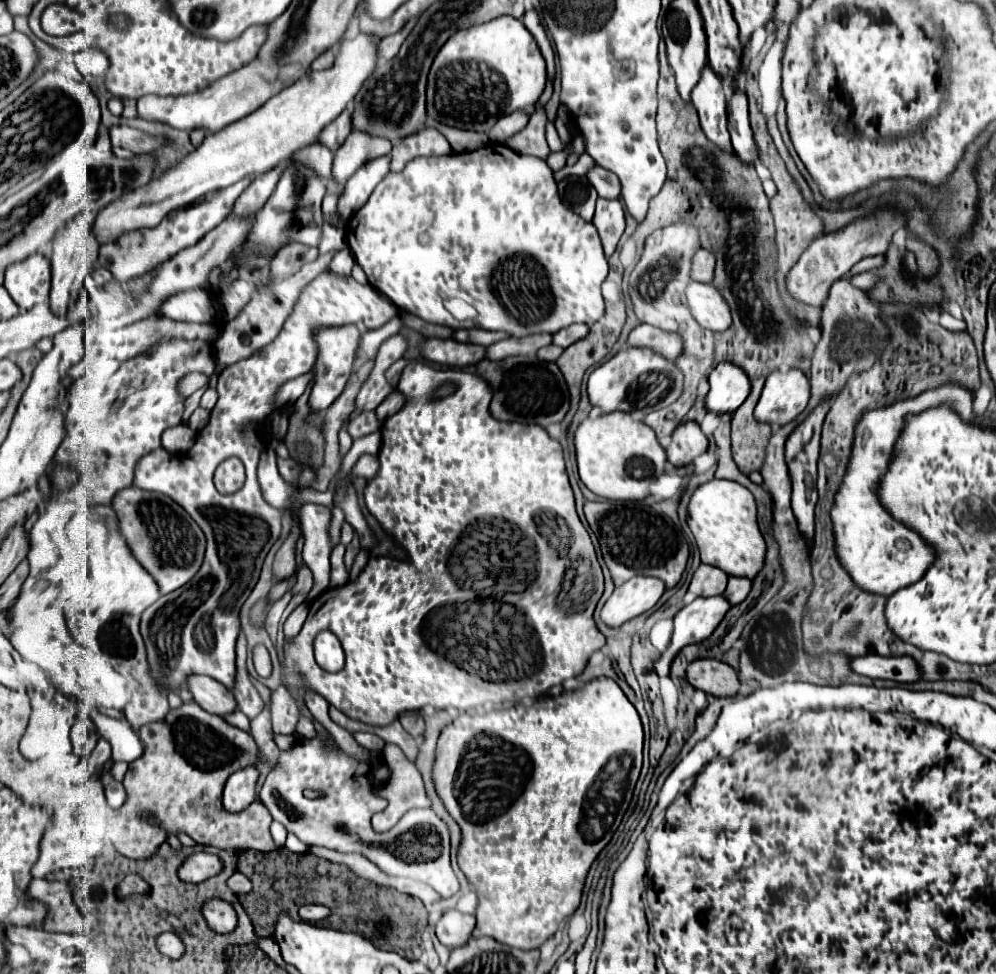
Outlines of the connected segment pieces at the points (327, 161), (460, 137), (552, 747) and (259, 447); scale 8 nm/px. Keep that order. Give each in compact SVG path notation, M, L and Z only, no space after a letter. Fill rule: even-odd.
M315 141L315 143L295 151L295 155L291 159L299 159L299 163L307 163L311 167L311 171L319 171L319 179L323 179L327 191L337 195L337 197L341 197L343 195L343 187L335 187L335 183L331 183L333 157L335 155L331 151L327 151L327 147L323 147L323 143Z
M441 123L433 125L435 129L439 129L447 141L451 143L455 153L463 153L463 151L475 151L479 147L485 147L489 143L489 137L485 133L477 133L477 131L459 131L455 127L443 127Z
M597 677L575 691L563 691L559 695L535 701L531 707L515 705L509 709L495 709L483 715L463 713L453 723L441 729L433 779L437 785L437 793L443 799L447 811L459 823L463 831L463 843L459 849L457 861L459 861L461 871L465 873L465 877L477 889L477 895L479 895L479 907L475 913L477 927L473 931L473 937L487 935L509 947L539 949L559 929L561 921L565 921L579 907L589 867L595 861L595 857L601 853L601 849L611 841L613 833L619 827L623 813L627 811L631 803L633 789L641 773L641 765L643 765L643 725L641 725L639 713L631 705L631 701L625 697L621 687L609 677ZM609 761L611 761L611 777L609 775L603 777L601 771Z
M333 271L321 273L317 279L313 279L301 293L293 313L287 317L283 323L283 329L279 335L271 341L271 345L261 347L251 355L251 359L241 359L227 369L221 371L219 383L217 383L217 393L219 399L211 411L211 421L209 425L197 433L195 445L187 451L185 457L175 457L167 453L165 449L155 449L147 453L135 469L135 483L141 489L147 491L159 491L175 499L203 529L207 537L207 551L205 551L205 561L195 575L185 587L161 595L147 611L141 615L141 637L147 647L147 663L151 663L151 675L167 687L165 693L177 693L179 689L187 687L187 675L207 675L213 677L215 681L223 683L225 687L233 689L235 685L235 639L239 635L239 611L241 605L247 601L249 593L253 591L261 565L265 555L269 553L271 545L281 533L281 509L275 509L265 503L261 497L261 489L257 483L257 463L259 455L263 451L263 441L261 441L261 431L259 425L265 421L265 417L273 411L273 397L285 381L299 377L303 373L309 373L313 369L315 357L317 357L317 345L313 341L313 329L317 327L331 327L331 325L347 325L347 323L359 323L363 329L375 329L385 325L389 319L397 316L398 308L383 293L379 293L371 285L361 285L357 283L351 275L339 275ZM237 455L247 471L245 487L239 489L233 495L221 495L215 485L213 485L213 471L215 467L231 457Z

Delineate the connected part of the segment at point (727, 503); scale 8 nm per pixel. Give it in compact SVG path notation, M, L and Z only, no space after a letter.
M713 479L693 493L687 507L687 524L695 535L701 561L723 569L731 577L749 577L763 569L765 539L757 525L757 503L749 489L735 481Z

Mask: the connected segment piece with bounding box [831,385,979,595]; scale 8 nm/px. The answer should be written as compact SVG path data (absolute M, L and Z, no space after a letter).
M943 385L939 389L925 391L915 399L867 411L863 413L863 419L855 429L851 461L843 483L835 495L831 519L837 555L843 567L849 571L855 585L869 593L891 595L899 587L909 587L923 577L923 571L927 571L931 563L935 563L935 551L931 551L931 547L927 547L927 543L923 543L919 535L911 531L911 527L903 527L903 523L891 519L891 515L883 511L883 505L875 495L875 487L879 487L879 479L887 475L887 467L891 465L891 451L895 449L895 439L899 439L899 431L903 429L903 419L907 415L917 415L919 411L925 411L925 407L937 407L939 403L955 407L965 423L979 421L973 413L971 393L959 385Z

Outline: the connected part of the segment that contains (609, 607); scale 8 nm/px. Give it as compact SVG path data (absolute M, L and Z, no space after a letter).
M633 577L613 591L601 611L601 621L609 627L621 627L623 623L653 609L663 593L663 581L655 577Z

